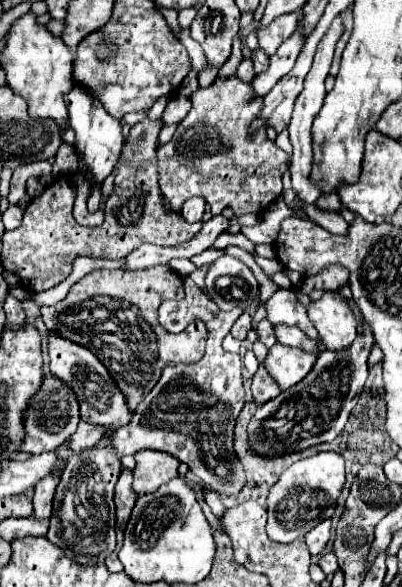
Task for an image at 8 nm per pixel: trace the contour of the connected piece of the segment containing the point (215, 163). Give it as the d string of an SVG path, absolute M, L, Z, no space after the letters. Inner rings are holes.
M230 76L228 80L214 80L214 84L206 90L196 90L192 96L192 110L188 112L188 116L178 124L176 128L176 136L164 144L158 146L158 182L160 182L160 190L166 198L166 202L170 204L172 210L182 210L184 202L188 198L200 196L204 198L210 206L212 206L212 214L222 214L224 208L232 208L234 216L240 218L248 212L254 214L262 214L270 208L270 204L274 204L278 200L278 196L282 194L282 174L288 168L288 154L284 150L280 150L276 146L276 142L268 140L266 130L258 130L258 134L254 134L254 138L250 138L250 122L254 122L254 118L258 116L258 110L262 110L262 98L254 98L254 90L250 90L250 84L238 80L236 76ZM198 124L206 124L206 126L220 126L216 136L194 136L188 138L188 130L192 130Z

